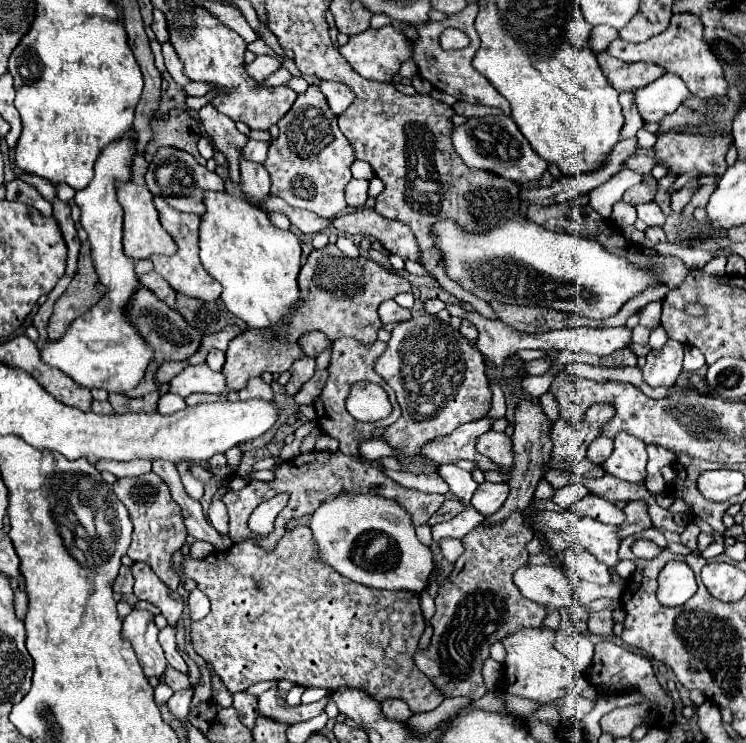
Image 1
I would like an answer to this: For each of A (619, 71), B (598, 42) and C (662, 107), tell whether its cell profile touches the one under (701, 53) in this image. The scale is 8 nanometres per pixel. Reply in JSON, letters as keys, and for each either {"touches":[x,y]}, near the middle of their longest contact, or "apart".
{"A":{"touches":[635,61]},"B":{"touches":[611,42]},"C":{"touches":[682,80]}}

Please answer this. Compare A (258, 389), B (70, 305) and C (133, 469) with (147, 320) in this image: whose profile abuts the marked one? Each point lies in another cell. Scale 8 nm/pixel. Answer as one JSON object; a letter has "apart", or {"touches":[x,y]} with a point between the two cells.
{"A":"apart","B":"apart","C":"apart"}

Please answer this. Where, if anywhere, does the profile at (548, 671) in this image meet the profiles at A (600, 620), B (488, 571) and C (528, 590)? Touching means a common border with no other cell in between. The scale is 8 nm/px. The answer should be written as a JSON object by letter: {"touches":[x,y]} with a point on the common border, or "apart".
{"A":"apart","B":{"touches":[522,626]},"C":{"touches":[548,628]}}

